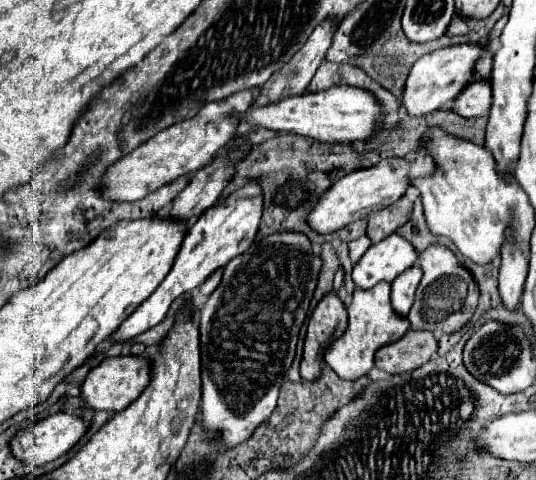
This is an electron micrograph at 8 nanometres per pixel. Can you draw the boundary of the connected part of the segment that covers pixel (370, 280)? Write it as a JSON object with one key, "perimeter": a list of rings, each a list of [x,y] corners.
{"perimeter":[[[391,233],[367,253],[353,267],[353,283],[357,289],[371,289],[381,281],[393,283],[403,271],[417,263],[417,253],[409,241]]]}

